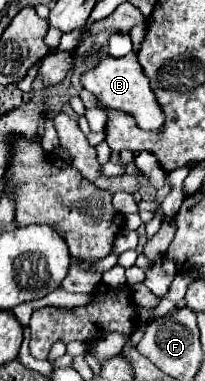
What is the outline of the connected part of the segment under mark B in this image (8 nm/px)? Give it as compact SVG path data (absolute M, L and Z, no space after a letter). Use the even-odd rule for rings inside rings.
M134 52L114 58L114 56L100 56L96 60L96 64L86 70L80 76L80 82L86 90L90 90L104 106L112 108L112 110L124 110L130 112L136 118L136 124L142 130L158 130L164 122L164 114L162 108L158 106L154 92L150 90L150 82L142 72L142 66L138 64L138 58Z

